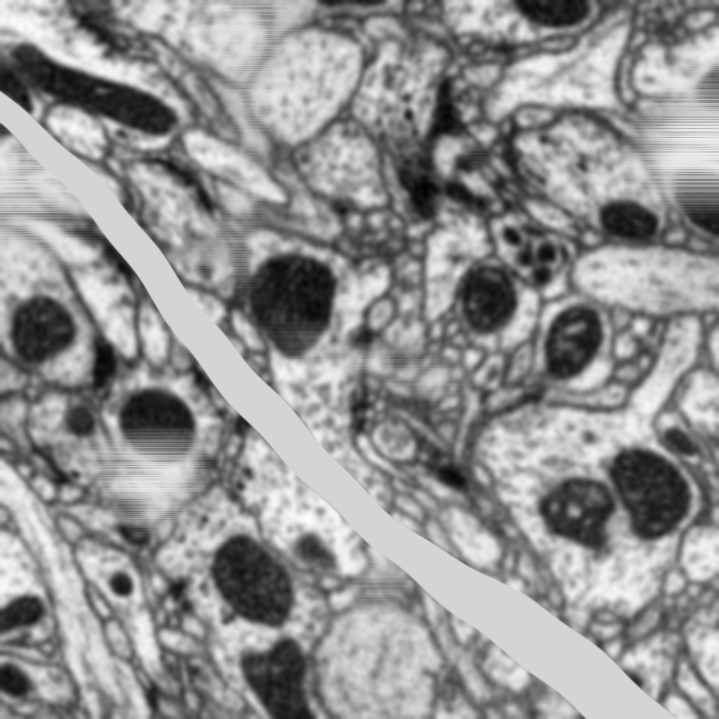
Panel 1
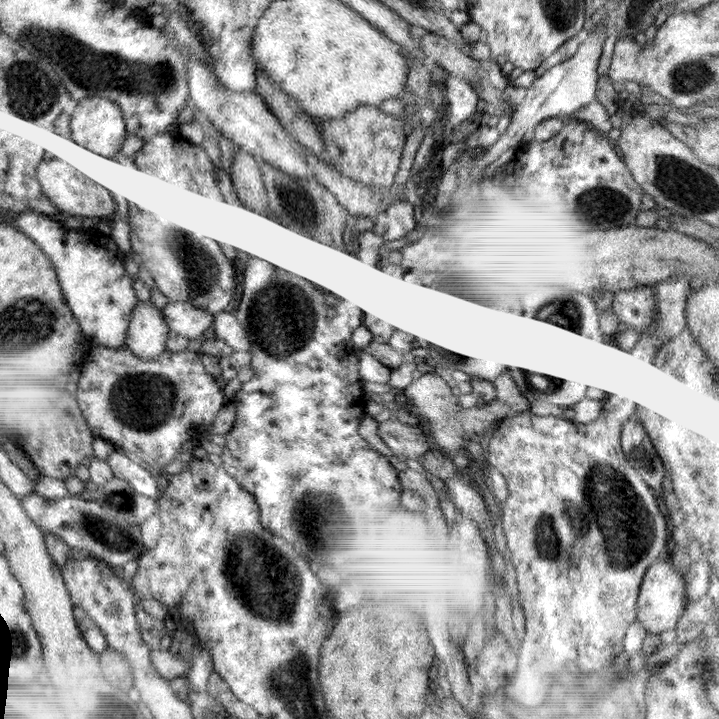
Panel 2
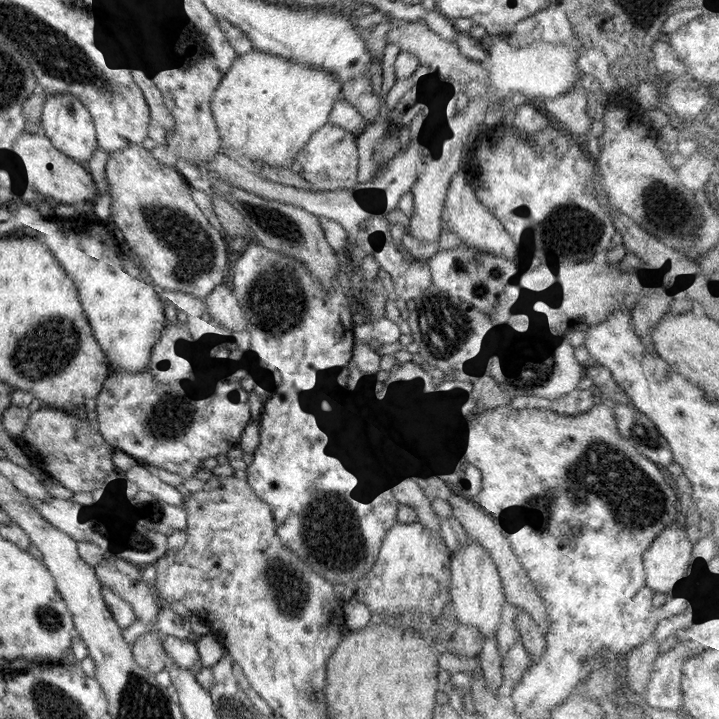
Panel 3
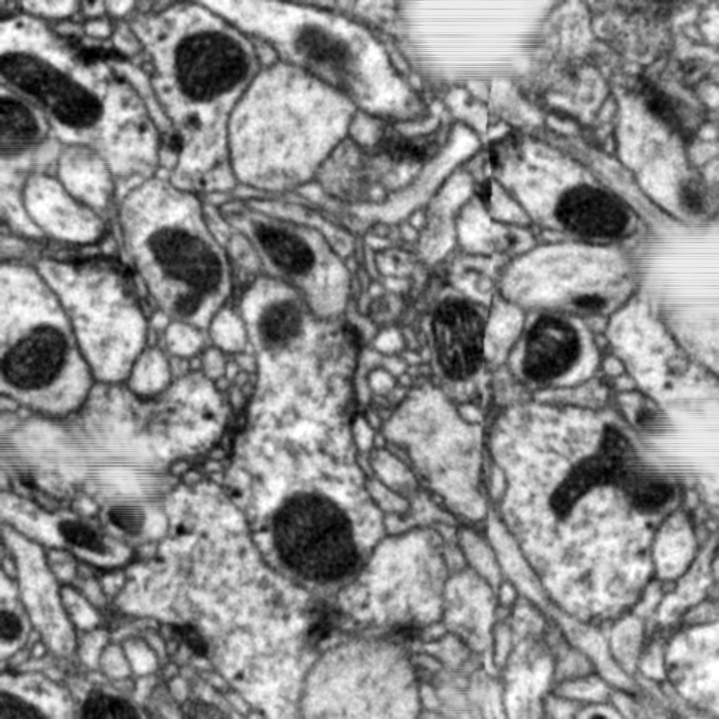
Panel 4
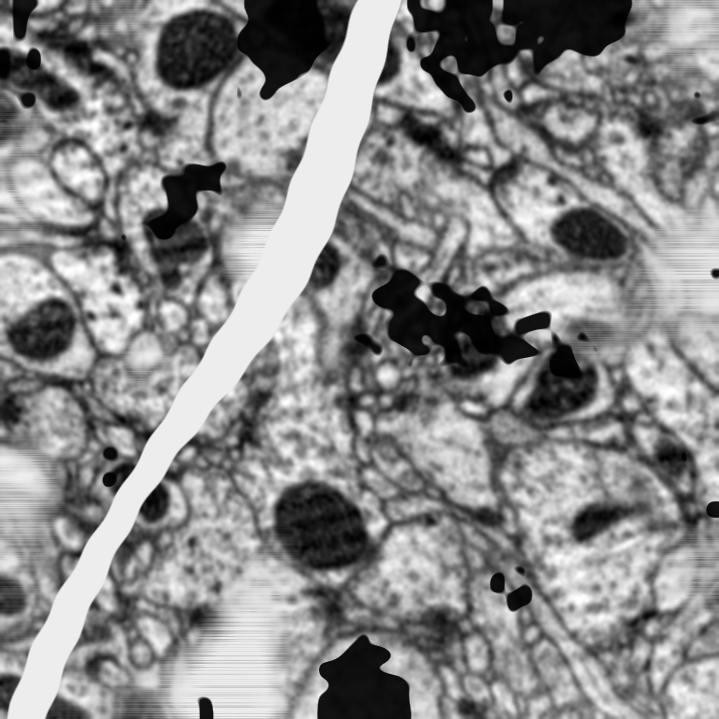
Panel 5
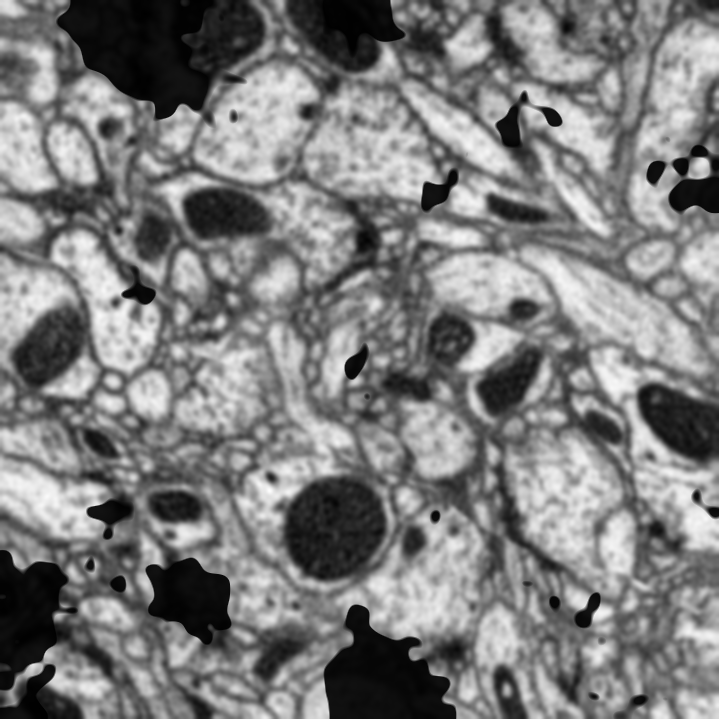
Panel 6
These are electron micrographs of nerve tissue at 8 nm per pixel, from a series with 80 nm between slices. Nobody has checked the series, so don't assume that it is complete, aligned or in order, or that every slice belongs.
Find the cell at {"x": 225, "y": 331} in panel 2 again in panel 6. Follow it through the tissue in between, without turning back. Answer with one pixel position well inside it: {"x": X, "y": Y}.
{"x": 187, "y": 275}

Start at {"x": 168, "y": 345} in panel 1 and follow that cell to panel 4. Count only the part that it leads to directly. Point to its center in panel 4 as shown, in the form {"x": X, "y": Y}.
{"x": 151, "y": 375}

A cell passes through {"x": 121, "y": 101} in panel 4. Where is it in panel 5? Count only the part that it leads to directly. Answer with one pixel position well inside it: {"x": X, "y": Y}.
{"x": 71, "y": 97}

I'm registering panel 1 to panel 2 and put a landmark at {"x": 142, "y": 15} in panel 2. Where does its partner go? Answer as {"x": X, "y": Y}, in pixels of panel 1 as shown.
{"x": 113, "y": 42}

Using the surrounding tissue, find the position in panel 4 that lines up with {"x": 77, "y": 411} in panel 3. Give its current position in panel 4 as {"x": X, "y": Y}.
{"x": 65, "y": 415}

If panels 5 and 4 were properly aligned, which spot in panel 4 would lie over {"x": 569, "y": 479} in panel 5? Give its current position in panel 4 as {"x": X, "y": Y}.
{"x": 554, "y": 444}

